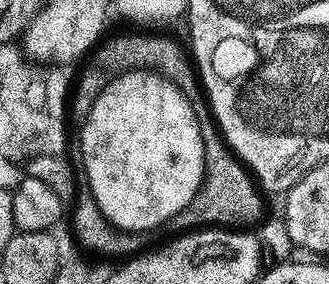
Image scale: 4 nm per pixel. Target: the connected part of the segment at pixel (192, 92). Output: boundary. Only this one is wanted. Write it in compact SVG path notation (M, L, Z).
M155 31L139 32L143 33L119 33L116 37L111 38L108 36L86 58L86 61L88 60L87 66L80 71L79 82L76 85L74 82L73 92L69 97L70 124L75 127L81 127L87 122L89 111L93 111L93 103L97 103L98 97L95 93L101 95L99 73L107 73L107 77L111 81L115 77L122 75L119 69L123 70L124 73L131 69L154 69L156 73L161 73L164 77L168 77L185 95L185 99L189 99L189 103L199 120L199 130L203 136L203 150L205 151L205 163L207 166L210 169L215 169L215 165L223 165L223 161L231 161L235 154L231 152L227 142L223 139L222 133L219 132L218 125L215 124L215 115L211 112L211 102L207 99L206 92L201 84L201 78L192 58L189 56L188 50L184 46L183 50L171 37L158 37L157 34L151 33Z

